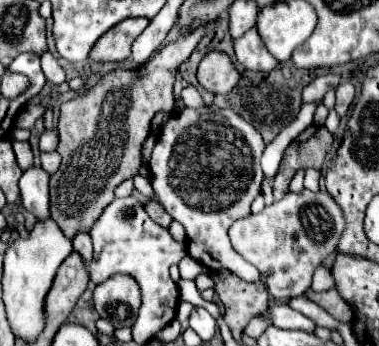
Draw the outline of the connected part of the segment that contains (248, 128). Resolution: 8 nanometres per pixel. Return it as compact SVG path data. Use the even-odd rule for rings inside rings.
M187 107L179 113L173 113L163 123L163 127L157 135L153 155L149 159L151 185L153 185L161 205L187 231L187 237L189 237L187 253L193 259L201 261L207 269L211 269L211 271L227 269L247 283L255 283L259 279L259 271L235 251L227 231L235 221L239 221L239 219L247 217L247 213L251 213L249 207L251 207L253 199L261 193L263 173L261 173L259 159L261 159L263 149L265 149L265 143L263 143L263 137L259 135L259 131L255 131L253 125L247 123L243 117L239 117L235 111L215 113L209 107L201 107L201 109Z

